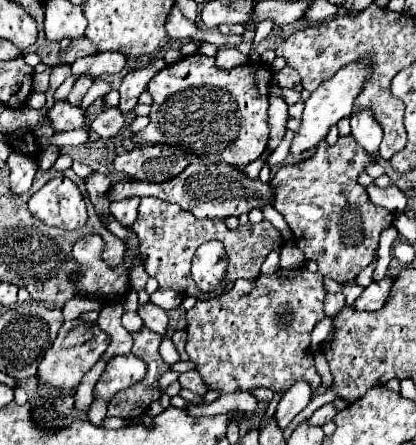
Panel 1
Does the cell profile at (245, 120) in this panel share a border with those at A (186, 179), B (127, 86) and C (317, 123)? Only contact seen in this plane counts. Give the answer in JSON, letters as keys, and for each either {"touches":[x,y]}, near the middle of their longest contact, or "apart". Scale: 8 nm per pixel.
{"A":{"touches":[218,162]},"B":{"touches":[155,74]},"C":"apart"}

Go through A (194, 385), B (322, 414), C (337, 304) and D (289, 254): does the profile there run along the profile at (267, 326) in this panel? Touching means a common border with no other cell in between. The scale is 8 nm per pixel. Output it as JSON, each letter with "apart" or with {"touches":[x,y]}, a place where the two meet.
{"A":{"touches":[203,379]},"B":"apart","C":{"touches":[322,304]},"D":{"touches":[292,268]}}

